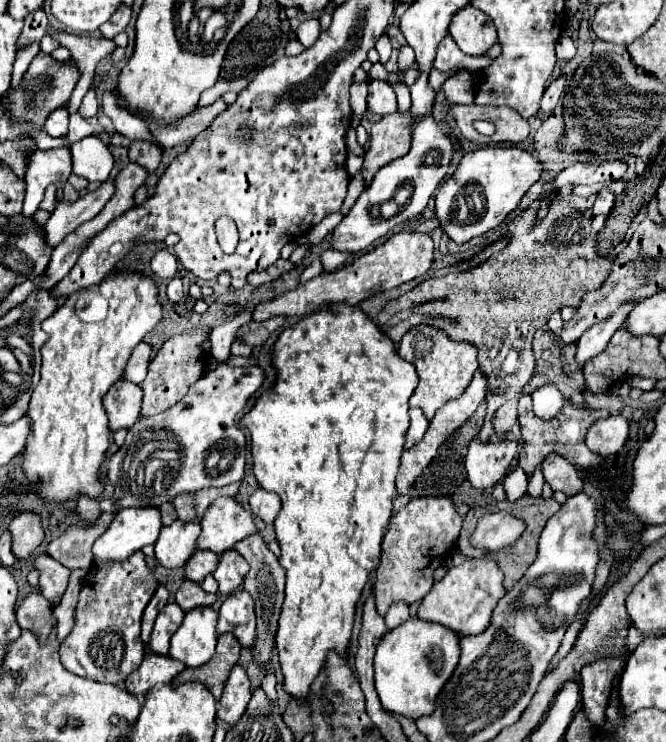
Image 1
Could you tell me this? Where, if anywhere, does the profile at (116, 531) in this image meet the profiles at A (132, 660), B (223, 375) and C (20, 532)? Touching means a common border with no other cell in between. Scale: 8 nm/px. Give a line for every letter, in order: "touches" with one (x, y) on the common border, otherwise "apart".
A: touches (118, 560)
B: touches (136, 505)
C: apart

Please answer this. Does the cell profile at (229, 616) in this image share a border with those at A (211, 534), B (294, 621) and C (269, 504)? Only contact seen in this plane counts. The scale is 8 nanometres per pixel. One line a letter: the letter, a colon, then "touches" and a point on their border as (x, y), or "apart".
A: apart
B: apart
C: apart

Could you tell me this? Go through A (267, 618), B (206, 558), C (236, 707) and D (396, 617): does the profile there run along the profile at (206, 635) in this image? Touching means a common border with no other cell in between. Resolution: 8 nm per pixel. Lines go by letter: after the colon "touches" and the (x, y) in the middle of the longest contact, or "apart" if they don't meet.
A: apart
B: apart
C: apart
D: apart

